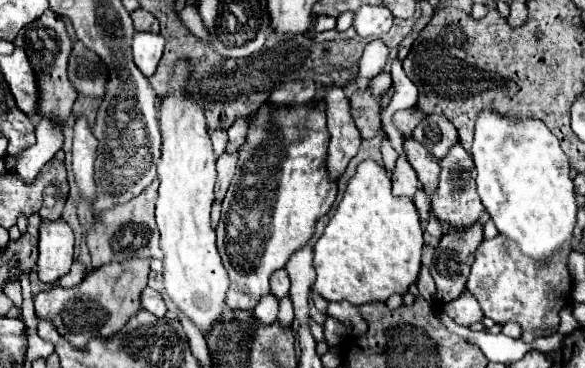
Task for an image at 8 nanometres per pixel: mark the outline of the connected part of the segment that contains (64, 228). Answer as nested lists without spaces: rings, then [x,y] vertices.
[[[62,217],[52,221],[44,219],[40,225],[40,255],[38,277],[44,283],[58,281],[70,271],[74,261],[74,231]]]

